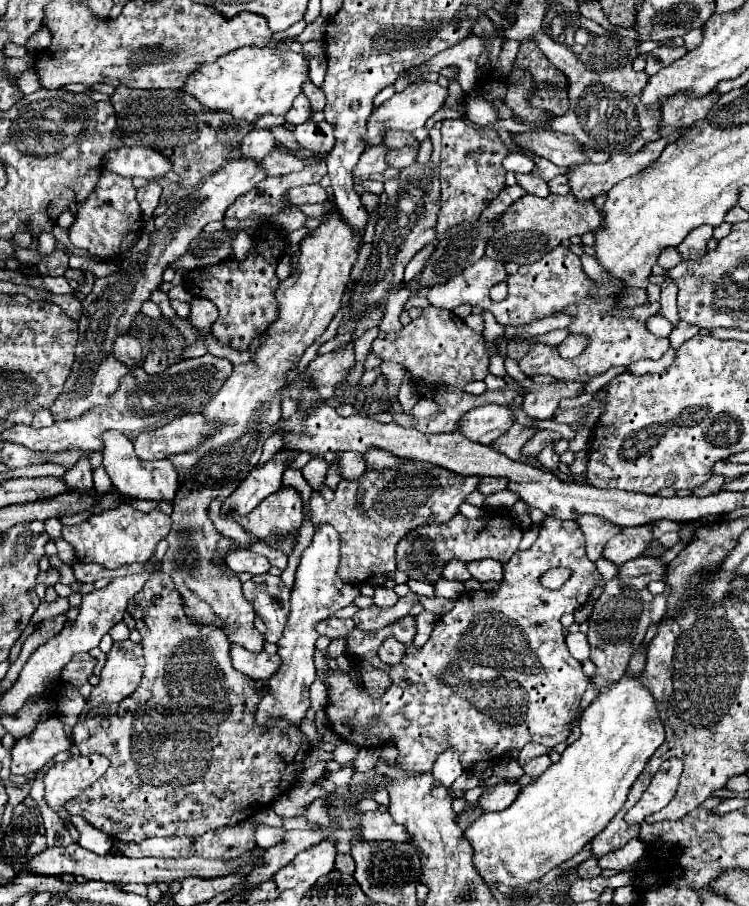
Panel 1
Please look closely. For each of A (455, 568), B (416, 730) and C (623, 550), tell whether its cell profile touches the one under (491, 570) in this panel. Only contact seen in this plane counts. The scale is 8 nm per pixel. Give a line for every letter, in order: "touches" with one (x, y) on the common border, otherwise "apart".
A: touches (467, 570)
B: touches (503, 572)
C: apart

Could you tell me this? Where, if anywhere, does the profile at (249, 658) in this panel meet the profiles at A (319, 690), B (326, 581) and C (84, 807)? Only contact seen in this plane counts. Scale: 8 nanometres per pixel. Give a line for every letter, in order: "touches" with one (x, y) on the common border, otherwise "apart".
A: apart
B: touches (278, 666)
C: touches (234, 668)

